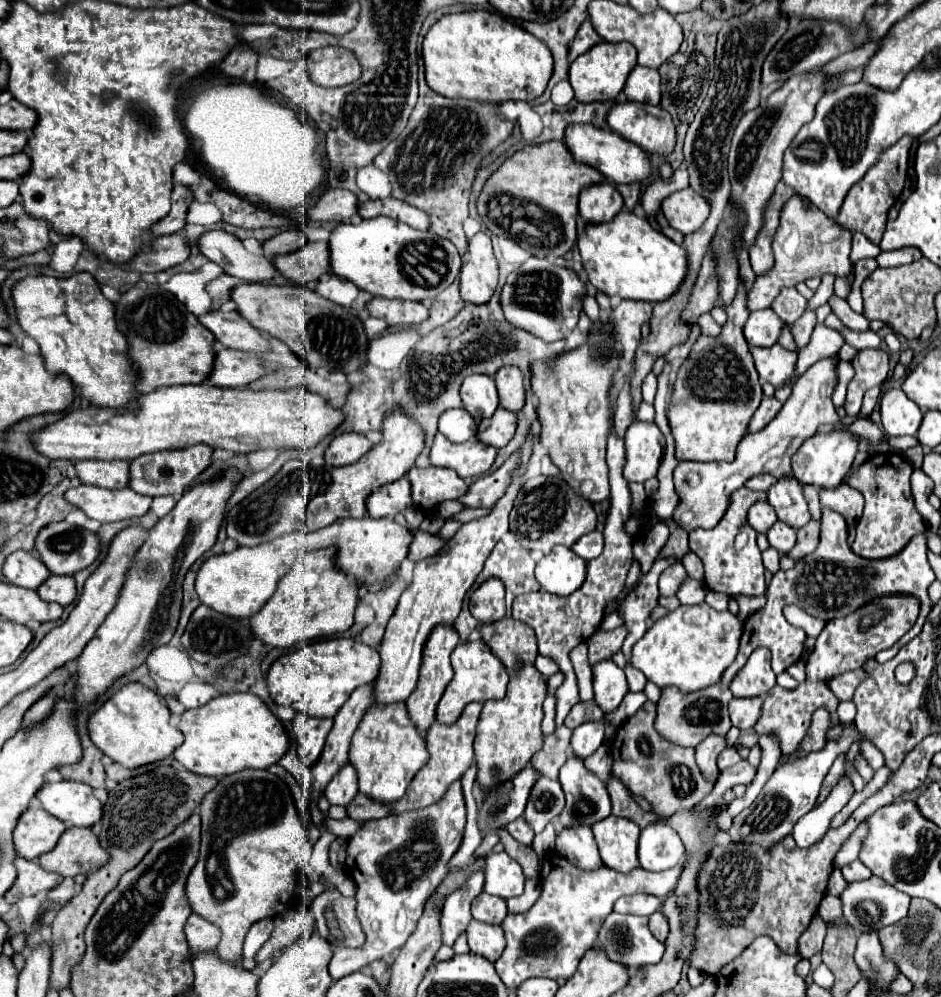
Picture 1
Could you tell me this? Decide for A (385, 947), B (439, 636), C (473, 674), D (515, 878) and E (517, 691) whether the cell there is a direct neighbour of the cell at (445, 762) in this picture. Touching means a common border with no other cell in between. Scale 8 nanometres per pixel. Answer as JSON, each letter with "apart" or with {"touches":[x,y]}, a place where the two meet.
{"A":{"touches":[431,804]},"B":{"touches":[429,726]},"C":{"touches":[460,715]},"D":"apart","E":{"touches":[476,731]}}

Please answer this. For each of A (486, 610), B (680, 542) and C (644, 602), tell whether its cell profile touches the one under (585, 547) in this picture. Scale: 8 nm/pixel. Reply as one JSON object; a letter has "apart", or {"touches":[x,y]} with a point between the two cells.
{"A":"apart","B":"apart","C":"apart"}

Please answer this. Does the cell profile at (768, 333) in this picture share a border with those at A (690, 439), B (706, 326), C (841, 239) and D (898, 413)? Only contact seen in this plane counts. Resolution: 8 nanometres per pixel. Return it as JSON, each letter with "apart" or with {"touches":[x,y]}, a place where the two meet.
{"A":{"touches":[743,330]},"B":"apart","C":{"touches":[759,309]},"D":"apart"}

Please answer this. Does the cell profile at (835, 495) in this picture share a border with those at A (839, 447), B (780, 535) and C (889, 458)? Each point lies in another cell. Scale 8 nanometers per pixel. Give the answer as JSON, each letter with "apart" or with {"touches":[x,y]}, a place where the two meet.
{"A":{"touches":[831,488]},"B":"apart","C":{"touches":[864,501]}}

